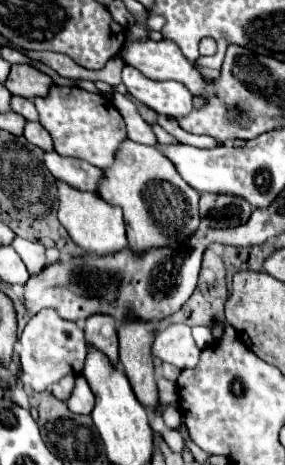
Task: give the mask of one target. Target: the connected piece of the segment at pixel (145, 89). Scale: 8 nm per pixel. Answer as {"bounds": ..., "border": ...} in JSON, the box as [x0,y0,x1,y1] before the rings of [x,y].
{"bounds":[124,67,192,119],"border":[[[126,67],[124,85],[132,97],[160,115],[178,119],[192,111],[192,93],[178,81],[152,81],[144,77],[136,67]]]}

